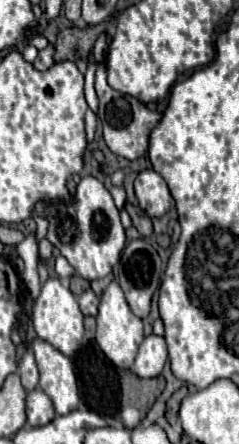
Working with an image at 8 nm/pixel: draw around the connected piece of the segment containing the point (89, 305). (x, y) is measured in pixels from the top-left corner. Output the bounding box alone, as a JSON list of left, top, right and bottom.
[78,289,98,317]

